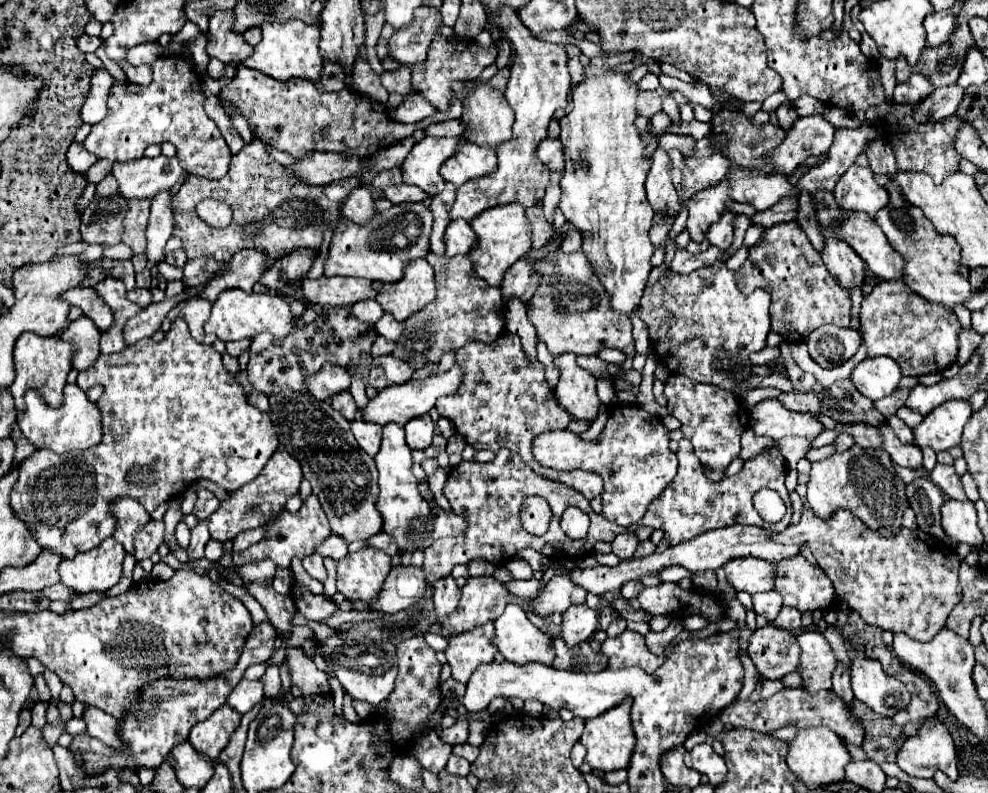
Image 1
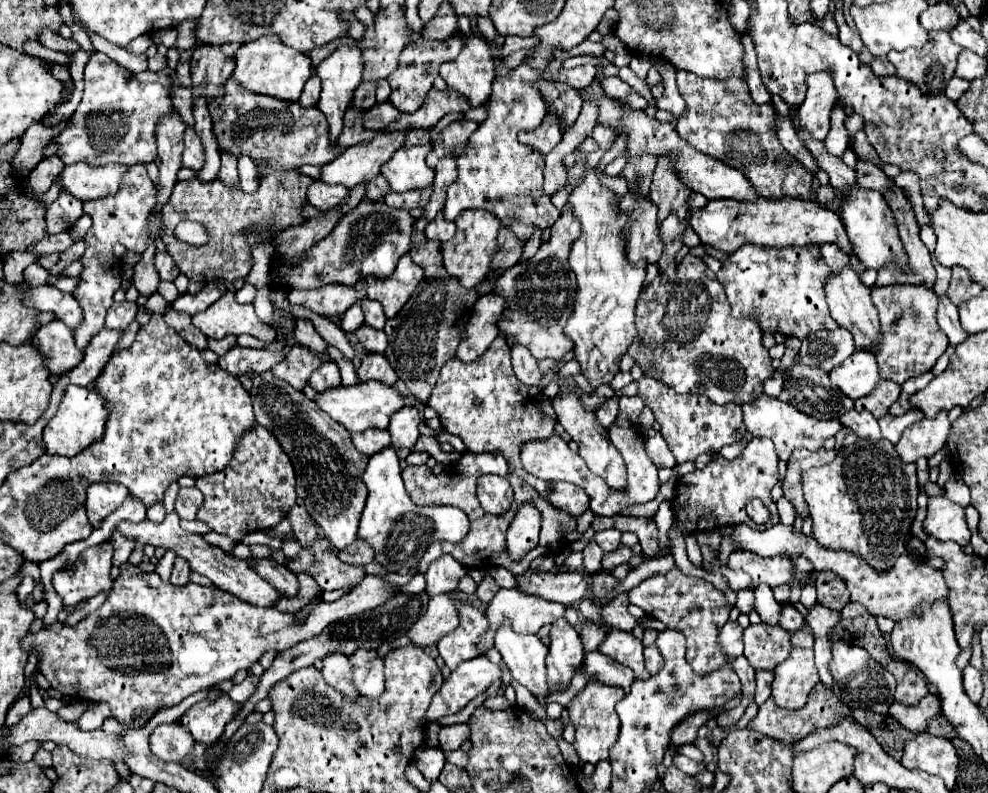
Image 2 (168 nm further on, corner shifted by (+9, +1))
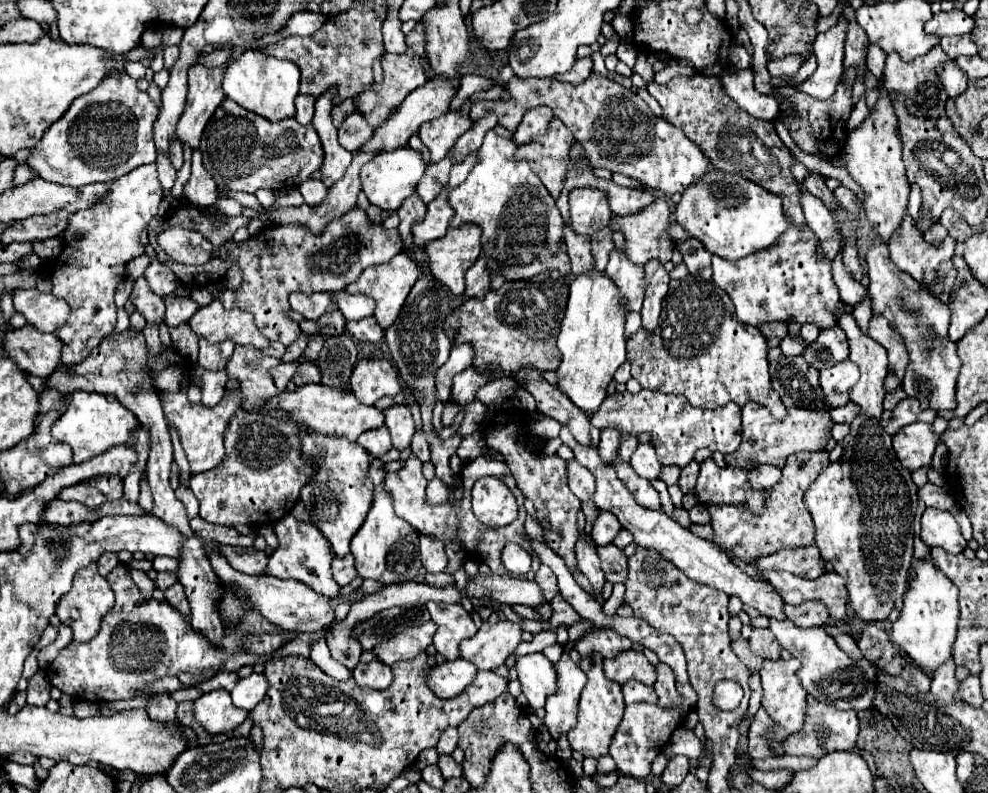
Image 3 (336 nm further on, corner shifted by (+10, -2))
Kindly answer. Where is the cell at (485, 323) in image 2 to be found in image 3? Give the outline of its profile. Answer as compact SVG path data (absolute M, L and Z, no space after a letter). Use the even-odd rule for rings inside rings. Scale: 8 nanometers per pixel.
M454 345L450 359L446 361L446 365L442 365L442 369L438 369L438 399L442 403L448 403L450 399L450 381L456 373L462 373L464 369L468 369L474 361L474 347L472 345Z

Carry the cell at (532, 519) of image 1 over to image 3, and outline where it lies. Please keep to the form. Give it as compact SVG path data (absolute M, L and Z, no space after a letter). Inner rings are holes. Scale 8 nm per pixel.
M508 543L502 549L502 565L510 573L514 573L514 575L526 575L530 571L530 563L532 563L532 557L530 557L530 553L522 545Z

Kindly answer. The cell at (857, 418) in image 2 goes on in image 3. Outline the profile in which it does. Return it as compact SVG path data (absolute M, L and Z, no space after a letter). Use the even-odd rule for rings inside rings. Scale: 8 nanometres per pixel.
M850 401L850 405L832 409L832 411L830 411L830 417L832 417L836 423L848 423L848 425L850 425L852 419L854 419L854 415L858 415L858 413L860 413L860 405L856 405L856 403Z

